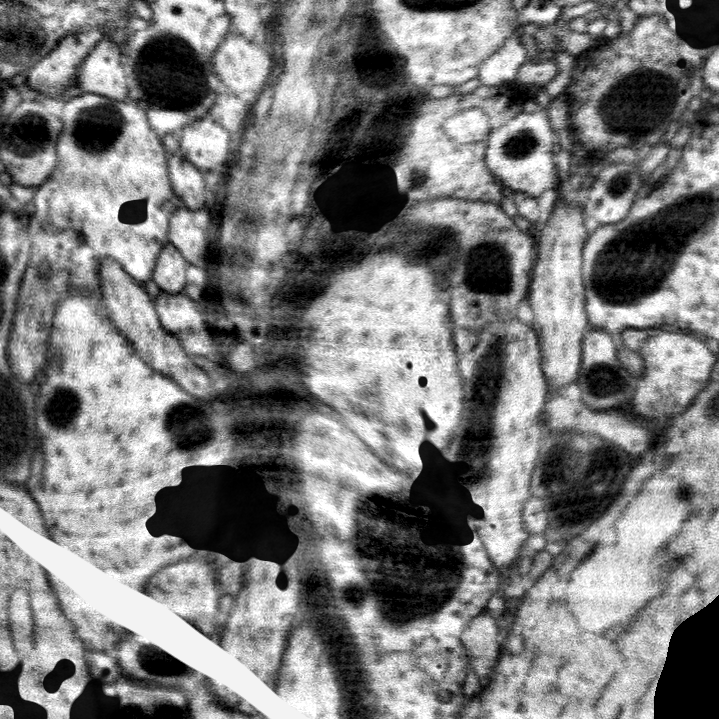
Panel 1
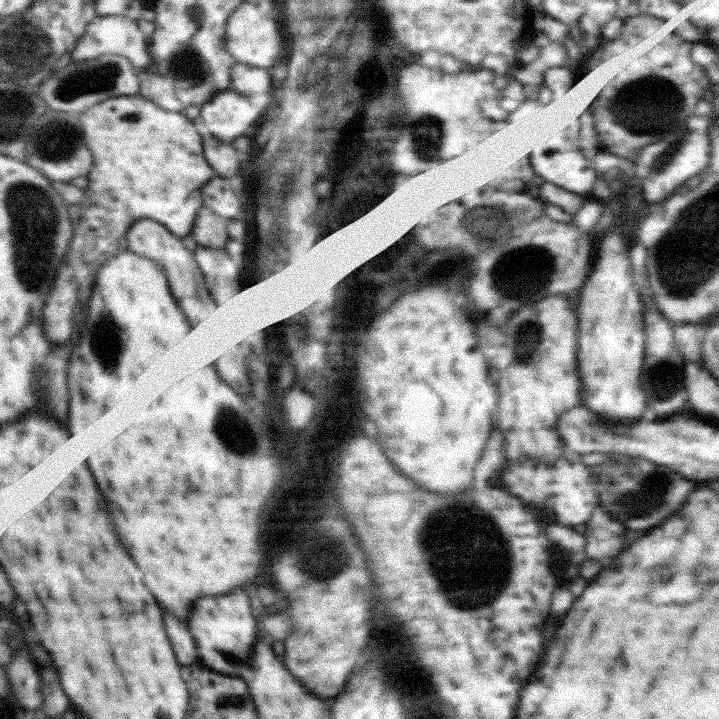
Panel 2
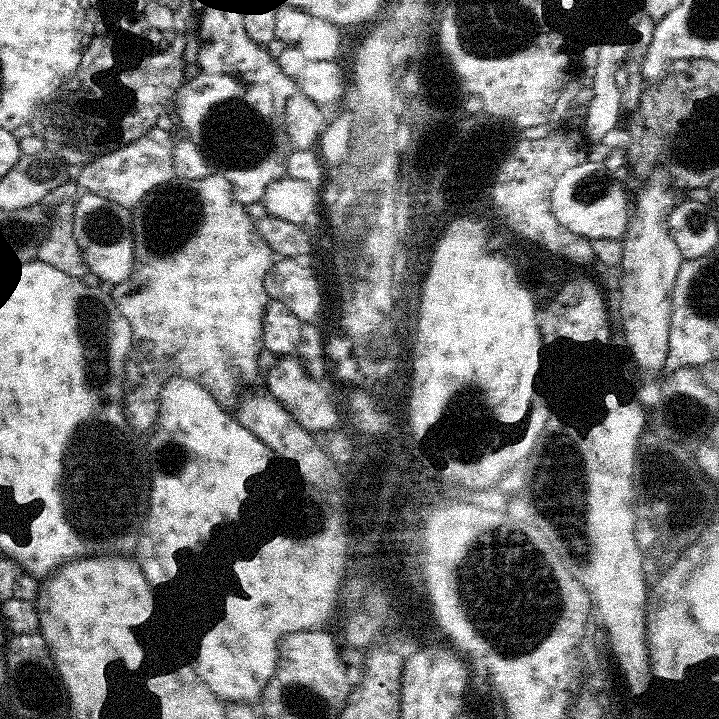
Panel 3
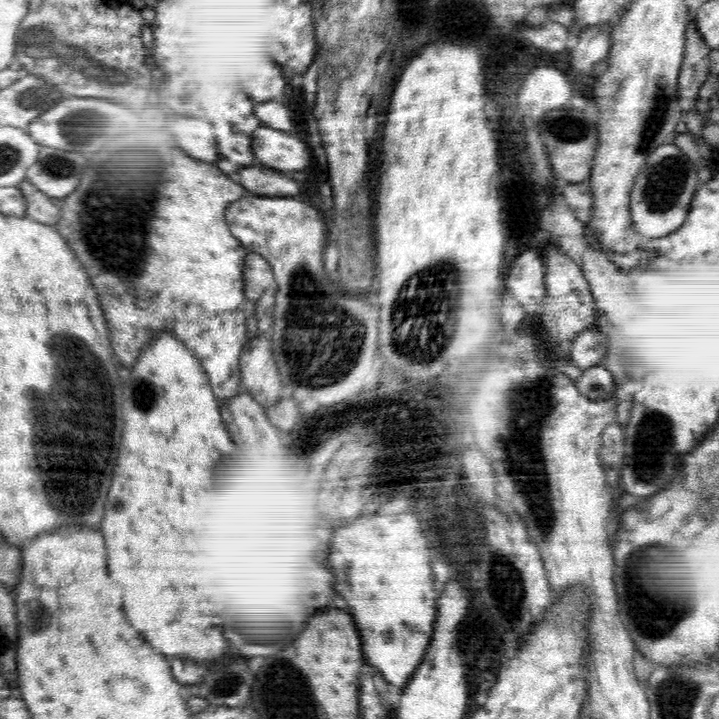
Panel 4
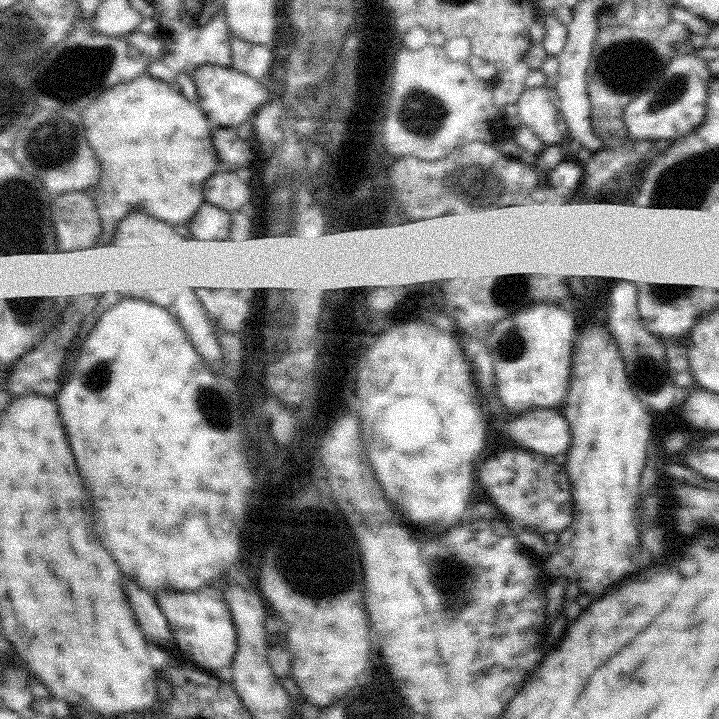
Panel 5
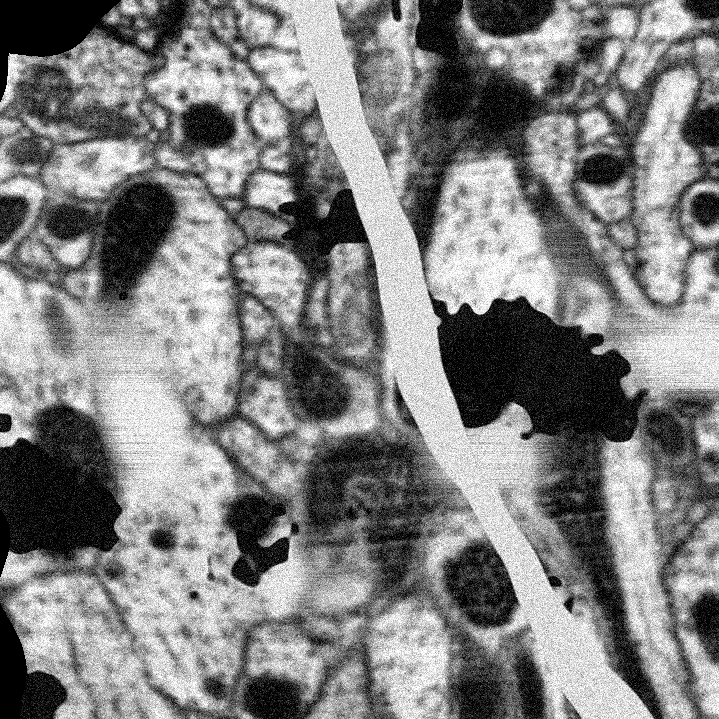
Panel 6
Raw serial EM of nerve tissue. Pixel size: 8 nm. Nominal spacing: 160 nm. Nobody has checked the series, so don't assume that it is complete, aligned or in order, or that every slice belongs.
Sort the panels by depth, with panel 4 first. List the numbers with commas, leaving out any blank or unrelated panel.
4, 6, 3, 1, 2, 5

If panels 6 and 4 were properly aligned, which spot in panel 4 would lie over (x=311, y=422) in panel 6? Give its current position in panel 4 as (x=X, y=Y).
(x=294, y=381)

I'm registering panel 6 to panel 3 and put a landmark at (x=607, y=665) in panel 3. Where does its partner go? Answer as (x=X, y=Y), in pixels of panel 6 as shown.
(x=612, y=640)

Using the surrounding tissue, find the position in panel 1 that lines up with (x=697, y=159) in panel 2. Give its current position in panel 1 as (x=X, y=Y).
(x=659, y=169)

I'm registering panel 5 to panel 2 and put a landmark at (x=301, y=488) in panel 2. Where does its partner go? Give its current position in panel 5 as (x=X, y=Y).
(x=297, y=483)

